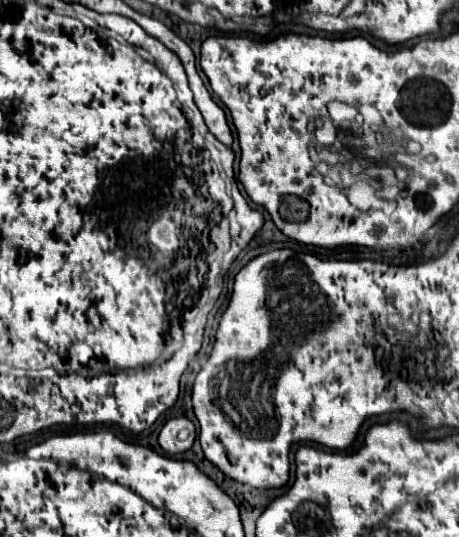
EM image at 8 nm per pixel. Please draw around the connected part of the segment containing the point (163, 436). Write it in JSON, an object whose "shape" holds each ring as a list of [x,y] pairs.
{"shape":[[[188,418],[168,420],[158,434],[158,442],[162,450],[168,454],[186,452],[194,444],[194,438],[196,438],[196,430]]]}

